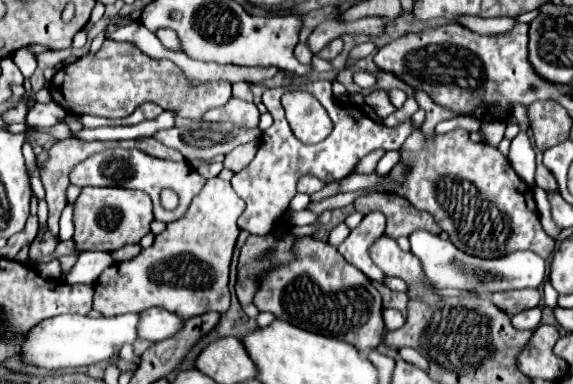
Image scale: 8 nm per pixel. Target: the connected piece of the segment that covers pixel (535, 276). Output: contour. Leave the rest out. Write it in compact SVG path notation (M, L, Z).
M416 230L410 234L410 248L422 260L424 272L428 280L436 288L462 288L476 292L480 296L490 296L500 290L516 290L516 288L538 288L546 278L546 260L536 256L530 250L512 252L510 256L498 260L482 260L476 256L468 256L460 252L450 240L442 240L440 236L428 230Z

